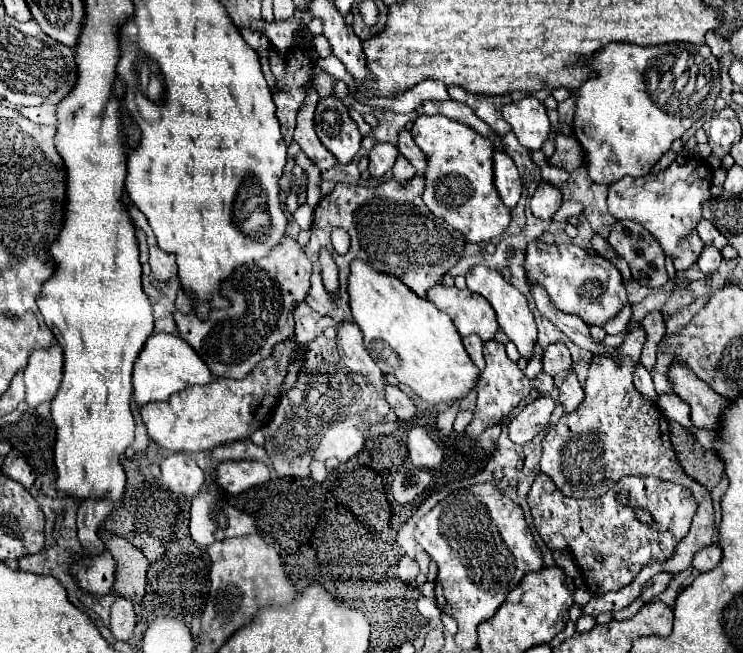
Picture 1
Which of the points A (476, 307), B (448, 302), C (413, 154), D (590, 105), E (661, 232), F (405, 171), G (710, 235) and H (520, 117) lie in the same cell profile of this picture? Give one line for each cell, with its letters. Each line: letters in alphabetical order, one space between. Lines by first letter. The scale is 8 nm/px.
A B
C
D
E
F
G
H

